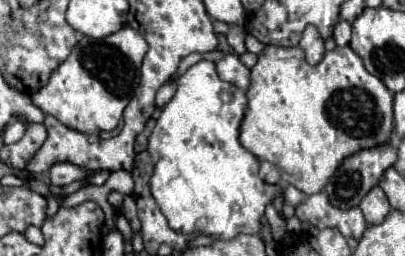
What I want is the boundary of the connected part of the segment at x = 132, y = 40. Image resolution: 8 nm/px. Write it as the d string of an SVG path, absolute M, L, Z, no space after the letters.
M129 25L103 39L83 37L67 61L55 69L49 83L31 95L31 101L45 115L53 115L65 127L79 133L97 135L101 131L113 131L119 125L123 109L131 101L131 95L139 83L139 69L145 53L145 37Z

